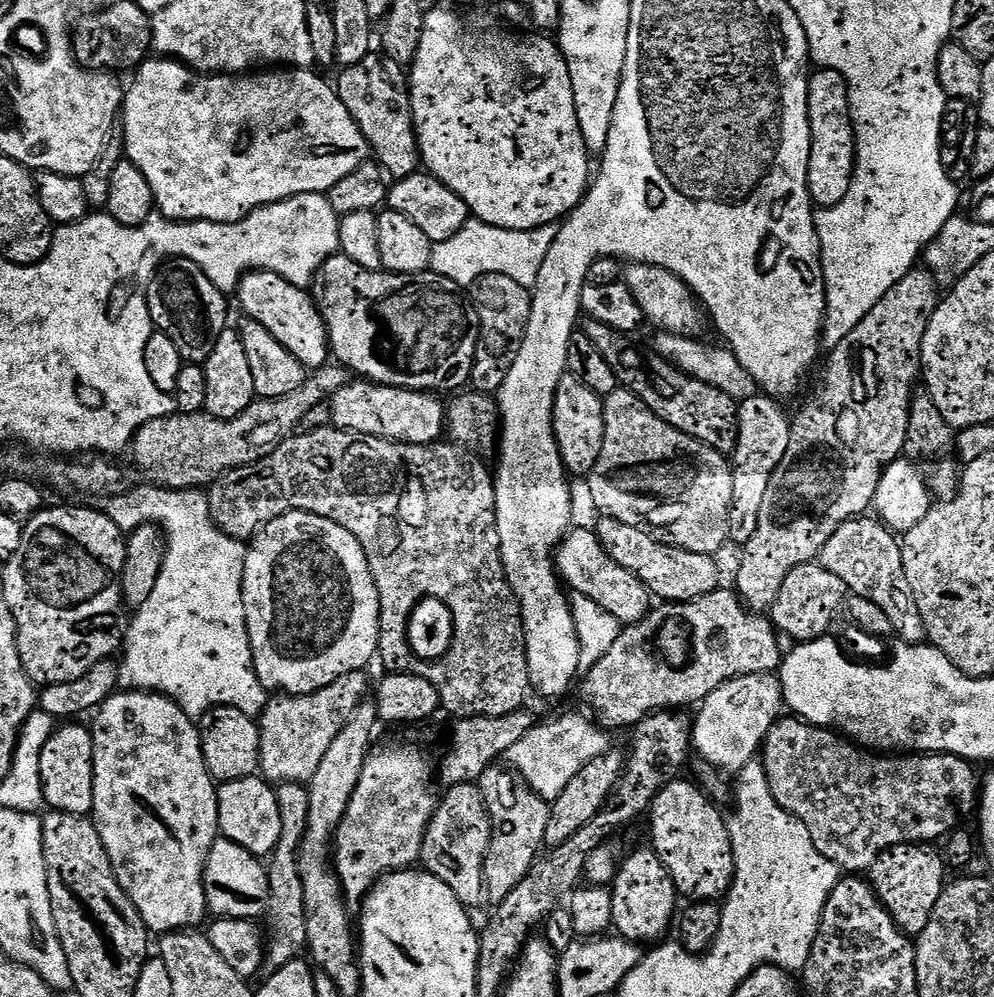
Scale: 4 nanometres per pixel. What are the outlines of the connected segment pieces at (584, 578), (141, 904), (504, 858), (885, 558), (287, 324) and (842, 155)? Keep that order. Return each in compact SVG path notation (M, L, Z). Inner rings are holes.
M573 527L565 536L564 543L560 545L554 563L563 583L576 596L590 598L598 606L602 606L602 610L606 610L615 620L620 621L621 625L637 624L654 608L654 597L647 585L604 549L600 537L591 527Z
M120 690L113 694L104 704L101 704L95 713L96 721L90 724L94 750L92 760L96 763L96 778L94 786L94 823L98 834L102 838L102 846L106 846L106 852L112 862L112 868L116 871L118 882L122 890L128 892L128 897L134 902L138 914L144 919L144 925L149 933L167 934L181 930L192 930L204 919L210 916L208 898L204 889L204 867L208 862L208 855L214 846L214 842L221 835L220 819L218 818L218 781L212 776L204 761L204 751L200 741L200 730L197 721L187 716L181 710L179 704L170 696L161 696L158 692L146 692L143 690Z
M508 766L500 767L486 768L478 781L492 819L492 841L484 863L484 891L487 899L493 902L504 900L506 894L510 894L510 890L528 876L545 847L544 835L550 811L549 801L533 792L519 772Z
M872 516L848 520L834 532L816 560L824 569L842 578L853 595L864 597L883 608L894 632L898 636L900 634L905 643L923 643L927 639L925 620L906 577L903 547L884 522Z
M249 272L240 281L238 297L244 307L244 316L266 326L294 358L304 365L305 369L315 370L325 367L330 360L329 329L323 311L317 301L308 297L309 293L277 272Z
M820 68L813 71L808 86L808 109L813 122L812 158L808 172L808 189L817 209L838 206L850 194L852 178L856 174L858 137L850 115L850 89L846 78L838 70Z

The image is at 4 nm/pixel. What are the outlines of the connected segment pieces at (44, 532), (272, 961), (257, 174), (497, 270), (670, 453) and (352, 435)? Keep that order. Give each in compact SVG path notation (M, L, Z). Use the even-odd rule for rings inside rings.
M48 506L27 521L26 536L22 555L7 561L2 584L16 623L22 666L37 686L74 682L103 660L115 657L127 637L130 608L124 599L126 532L108 517L107 511Z
M286 783L277 787L279 808L282 814L282 836L268 862L268 881L271 886L271 898L268 900L266 920L270 922L265 960L261 968L261 977L268 979L282 966L297 959L307 947L305 916L305 887L302 886L299 866L299 847L304 838L309 818L309 792L304 784Z
M171 58L145 59L135 69L136 81L127 85L122 105L122 128L124 124L124 144L128 147L127 159L146 174L146 182L150 182L150 190L154 190L156 208L161 217L177 222L205 220L215 224L236 224L245 220L251 212L257 212L267 204L277 204L289 200L292 196L301 196L318 192L327 194L334 185L342 182L360 164L365 163L365 145L362 143L360 128L350 114L350 110L340 101L340 93L332 88L312 70L264 70L259 74L197 74L186 64Z
M473 219L461 232L454 234L454 238L438 245L438 271L461 286L475 285L490 274L502 274L532 290L556 234L557 229L552 226L536 228L533 232L511 232Z
M620 386L616 391L607 393L605 443L601 449L600 460L590 472L592 500L601 508L604 516L612 516L618 522L635 528L668 528L667 539L673 548L712 556L730 540L732 502L735 494L732 473L733 465L729 457L690 438L690 434L682 434L682 430L674 430L674 426L662 422L662 418L658 418L644 406L635 391L627 392L624 386Z
M327 426L328 428L316 428L313 432L308 432L305 436L293 434L287 440L276 445L274 454L254 462L250 466L236 468L228 473L223 480L219 481L215 489L216 496L212 503L214 519L218 527L228 536L233 536L235 540L245 542L251 541L252 537L274 518L284 516L288 512L313 512L319 516L325 516L331 520L336 520L358 542L363 546L364 553L368 559L368 565L372 567L376 585L380 594L380 647L378 649L378 658L380 662L388 668L387 671L407 672L415 671L418 666L418 659L408 644L408 623L414 610L419 606L421 600L426 598L438 599L451 610L453 624L455 626L454 638L446 655L435 662L421 665L419 675L427 677L438 689L441 698L441 707L454 714L459 719L466 717L504 717L506 714L519 711L532 692L532 675L529 674L528 651L525 646L524 619L521 617L521 606L513 593L508 579L505 576L504 563L500 553L500 539L498 538L498 526L496 525L496 482L490 468L487 468L478 457L475 451L461 446L455 442L437 442L431 444L404 444L401 440L387 440L381 436L367 436L361 432L351 432L345 428Z

